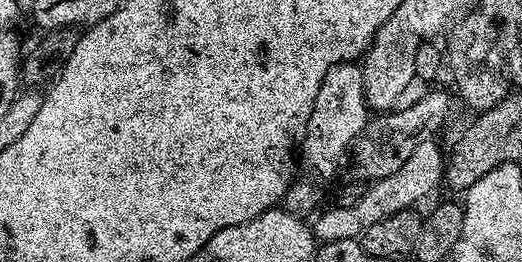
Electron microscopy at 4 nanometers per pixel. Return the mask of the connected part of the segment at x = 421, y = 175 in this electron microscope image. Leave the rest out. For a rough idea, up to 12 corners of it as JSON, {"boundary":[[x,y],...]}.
{"boundary":[[426,141],[362,201],[321,210],[320,243],[359,240],[441,186],[446,155]]}

